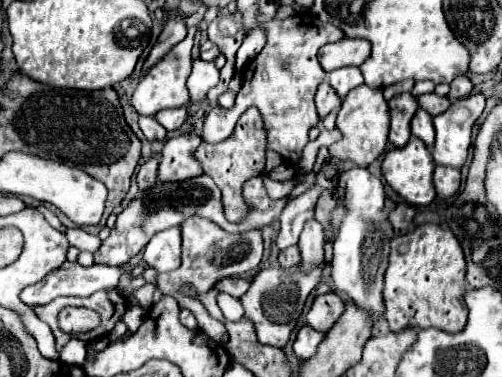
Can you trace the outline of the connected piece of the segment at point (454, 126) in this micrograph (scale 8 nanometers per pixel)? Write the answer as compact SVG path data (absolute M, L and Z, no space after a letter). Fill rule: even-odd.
M473 94L463 100L455 100L449 110L433 118L437 140L431 150L435 164L461 168L467 160L467 150L473 138L475 120L485 108L485 96Z

